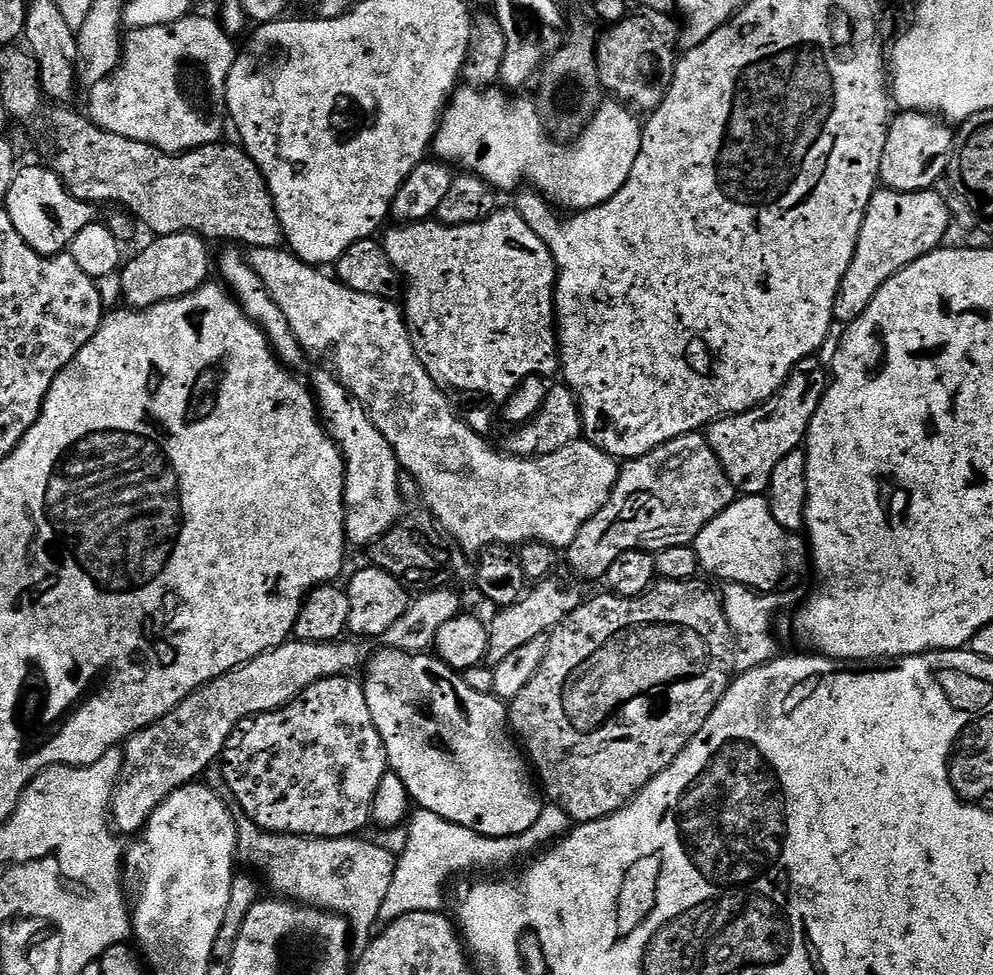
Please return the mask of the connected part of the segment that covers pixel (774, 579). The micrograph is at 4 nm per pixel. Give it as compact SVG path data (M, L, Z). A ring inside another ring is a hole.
M740 496L703 527L693 540L700 569L720 579L720 582L744 585L757 592L777 591L788 572L804 567L808 562L805 539L778 525L763 496Z

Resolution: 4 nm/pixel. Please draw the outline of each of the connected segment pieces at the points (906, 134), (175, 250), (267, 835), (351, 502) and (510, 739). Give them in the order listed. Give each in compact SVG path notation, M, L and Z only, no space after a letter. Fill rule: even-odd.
M901 111L900 117L893 119L888 126L888 137L880 163L879 183L885 188L893 188L899 192L926 192L937 187L940 179L945 179L948 162L954 147L954 132L947 123L935 124L933 117L927 112Z
M179 232L169 236L156 236L133 258L121 267L123 303L129 309L139 310L182 298L209 283L208 248L204 237L194 232Z
M241 819L236 833L236 851L239 859L249 864L249 869L257 868L268 879L268 884L276 891L273 893L277 897L343 916L350 925L351 951L359 954L368 949L368 944L377 931L376 924L380 920L382 902L386 902L386 890L390 890L390 882L396 869L396 856L393 853L388 853L386 849L379 848L368 840L360 839L364 838L322 840L310 836L289 836L282 832L263 832L249 820Z
M331 371L314 373L310 384L332 441L344 455L344 534L347 543L371 546L401 519L400 463L382 430L374 426L364 404L358 402L358 398L354 398L350 389Z
M387 646L381 648L381 652L373 654L372 661L368 664L368 677L363 677L362 680L364 693L366 694L366 706L370 706L370 718L374 718L374 726L378 726L378 734L382 734L382 742L388 755L389 769L396 772L398 778L402 778L411 803L430 810L458 826L466 826L483 836L517 836L526 830L530 830L530 826L534 826L534 822L538 822L540 817L542 796L538 791L533 769L510 731L508 723L509 705L493 696L491 692L470 690L470 686L466 686L463 675L448 664L443 664L435 655L400 652L397 648Z

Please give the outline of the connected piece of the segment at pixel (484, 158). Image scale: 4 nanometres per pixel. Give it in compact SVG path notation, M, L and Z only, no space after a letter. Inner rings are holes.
M471 86L457 87L452 93L448 107L444 109L444 115L440 117L440 126L436 129L435 155L465 173L475 174L490 181L501 193L512 194L521 186L528 185L553 205L565 204L566 207L572 208L568 210L602 206L602 202L614 198L614 194L618 194L618 190L626 186L630 170L634 170L634 162L638 159L642 131L641 117L627 104L601 103L587 128L565 146L550 135L535 99L527 100L526 97L520 96L517 100L508 101L507 95L509 96L507 91L496 86L489 86L483 90Z

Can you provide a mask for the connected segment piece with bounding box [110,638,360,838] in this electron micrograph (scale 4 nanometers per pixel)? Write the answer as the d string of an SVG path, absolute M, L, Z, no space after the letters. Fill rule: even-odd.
M348 638L339 642L325 642L314 644L310 640L289 639L288 643L280 644L274 650L266 654L258 654L250 662L246 662L241 668L236 668L233 672L222 674L210 682L206 682L198 690L194 690L170 714L158 718L150 726L138 730L133 736L129 736L122 745L122 755L124 765L120 771L120 777L116 783L116 788L112 792L112 807L110 809L110 823L121 837L135 837L143 832L150 814L154 814L156 807L174 790L182 786L199 781L200 776L208 767L215 765L232 732L240 726L243 720L250 720L254 716L261 716L263 712L273 712L282 706L286 706L297 696L302 694L302 690L309 688L314 682L325 680L331 676L343 676L355 673L355 668L360 664L360 648L356 644L351 644Z

